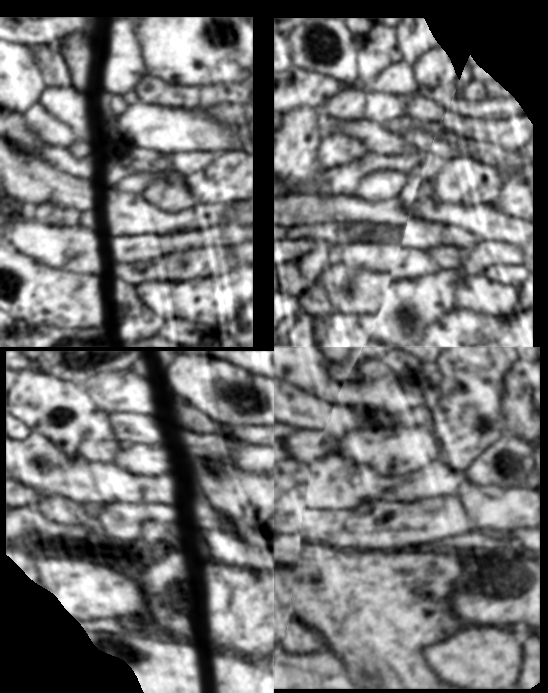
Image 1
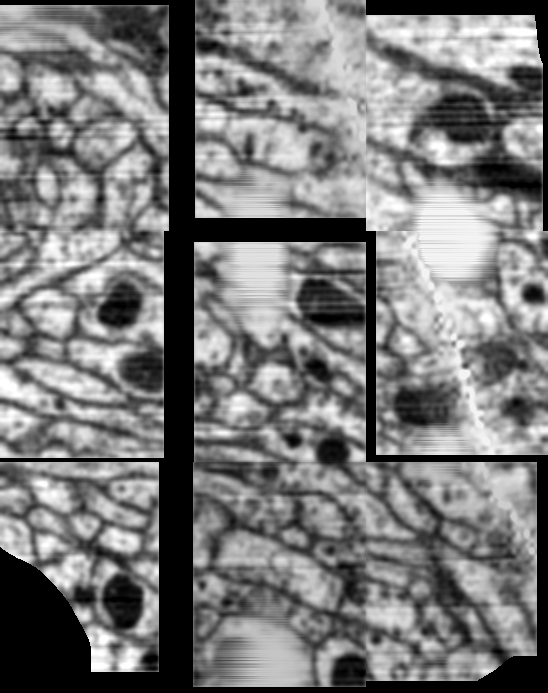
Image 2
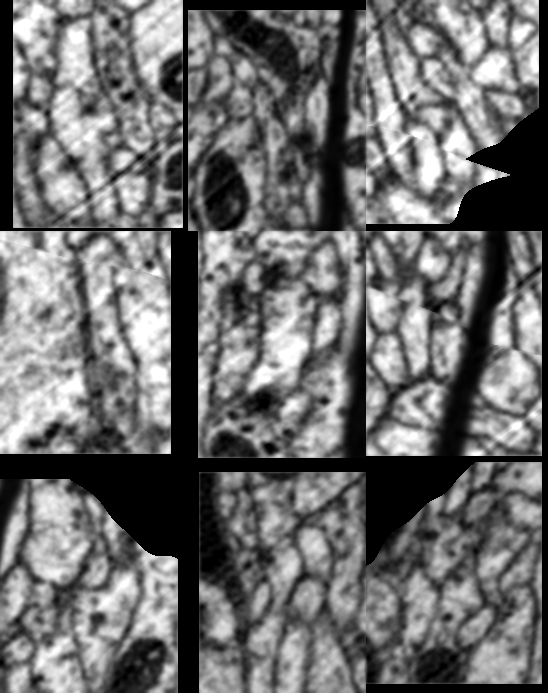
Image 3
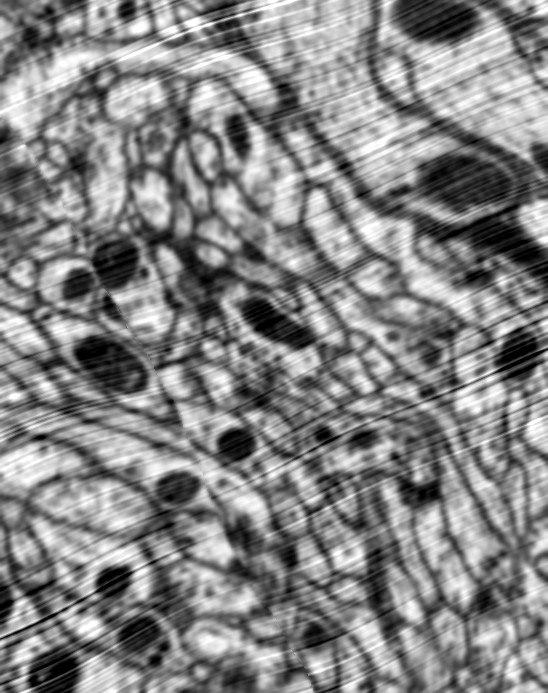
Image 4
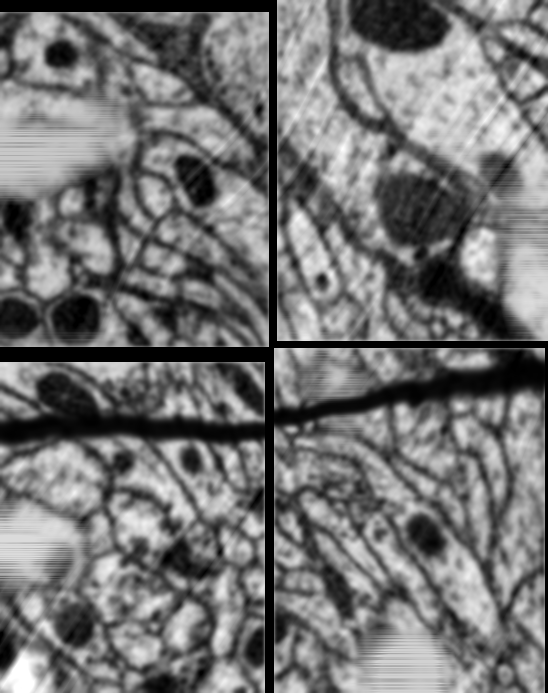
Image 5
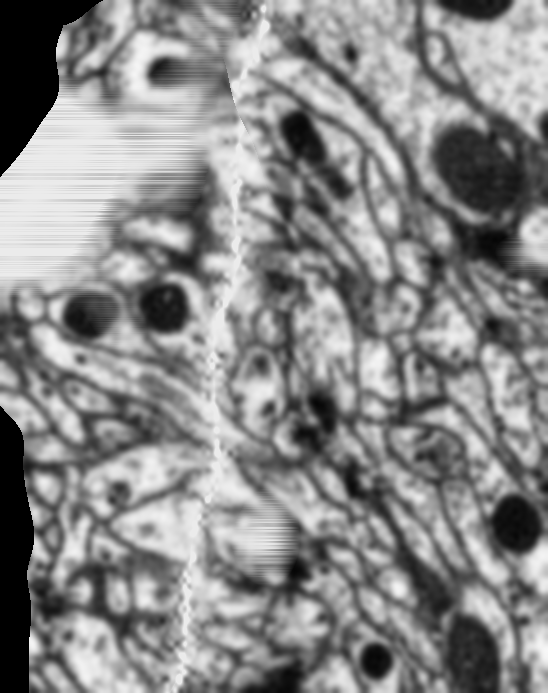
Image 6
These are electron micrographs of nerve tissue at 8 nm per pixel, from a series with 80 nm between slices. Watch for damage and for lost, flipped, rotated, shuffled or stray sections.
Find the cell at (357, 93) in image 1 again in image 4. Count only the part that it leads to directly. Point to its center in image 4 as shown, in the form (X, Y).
(24, 551)

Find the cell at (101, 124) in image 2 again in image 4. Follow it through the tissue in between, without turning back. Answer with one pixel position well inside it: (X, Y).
(131, 102)

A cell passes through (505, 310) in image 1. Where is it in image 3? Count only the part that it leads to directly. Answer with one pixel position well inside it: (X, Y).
(507, 380)

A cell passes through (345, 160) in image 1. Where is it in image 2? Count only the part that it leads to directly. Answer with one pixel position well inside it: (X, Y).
(143, 492)

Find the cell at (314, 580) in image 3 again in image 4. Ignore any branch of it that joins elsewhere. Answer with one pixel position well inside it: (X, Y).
(371, 275)

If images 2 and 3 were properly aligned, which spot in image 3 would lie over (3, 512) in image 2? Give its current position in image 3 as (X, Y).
(511, 78)

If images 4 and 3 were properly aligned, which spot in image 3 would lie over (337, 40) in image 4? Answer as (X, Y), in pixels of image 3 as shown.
(10, 369)

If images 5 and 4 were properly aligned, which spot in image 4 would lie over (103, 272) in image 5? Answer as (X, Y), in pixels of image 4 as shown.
(150, 219)

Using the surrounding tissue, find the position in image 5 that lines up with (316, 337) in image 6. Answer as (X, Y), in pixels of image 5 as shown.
(224, 371)

